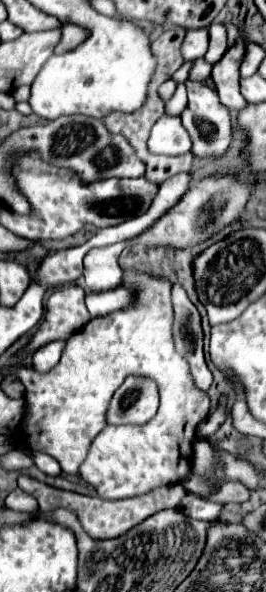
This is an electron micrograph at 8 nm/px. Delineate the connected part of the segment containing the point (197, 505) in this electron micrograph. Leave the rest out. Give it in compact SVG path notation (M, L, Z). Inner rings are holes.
M185 494L185 498L179 502L179 510L183 514L187 514L189 518L197 518L197 520L207 520L207 522L213 522L219 518L219 512L221 512L221 504L217 502L211 502L207 498L201 498L201 496L195 496L195 494Z

